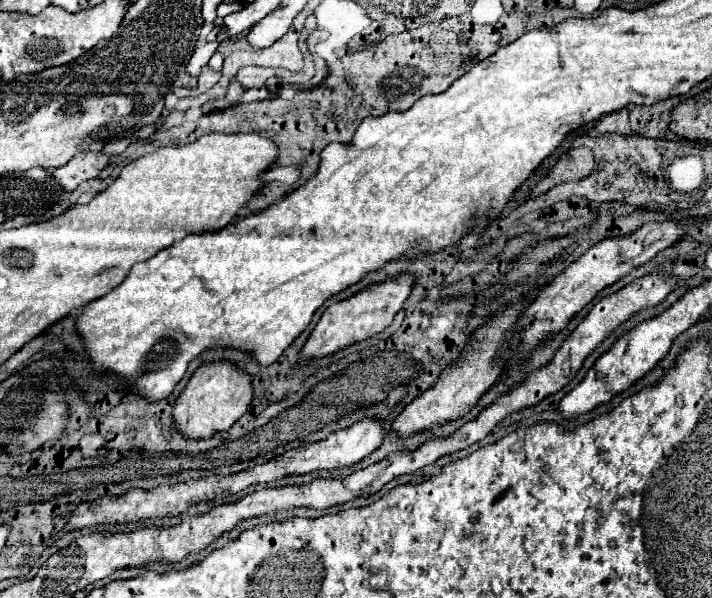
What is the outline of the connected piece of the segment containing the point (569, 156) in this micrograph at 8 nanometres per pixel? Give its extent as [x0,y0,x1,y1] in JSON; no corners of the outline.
[532,148,594,196]

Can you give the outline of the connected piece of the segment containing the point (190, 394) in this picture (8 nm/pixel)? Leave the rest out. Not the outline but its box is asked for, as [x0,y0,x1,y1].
[174,360,254,438]

